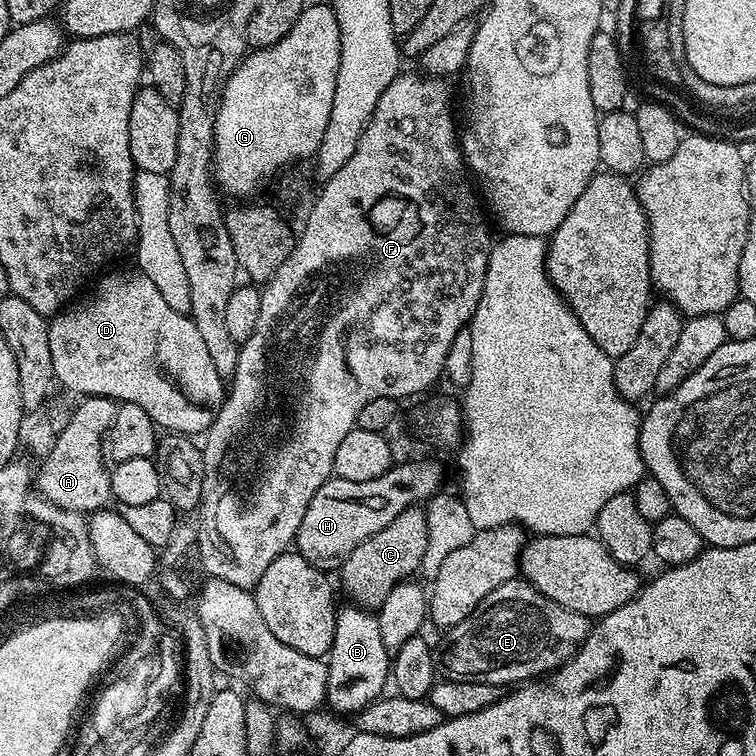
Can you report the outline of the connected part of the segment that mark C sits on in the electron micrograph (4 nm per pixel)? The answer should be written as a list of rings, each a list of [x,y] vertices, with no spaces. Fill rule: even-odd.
[[[417,506],[402,510],[402,514],[398,514],[398,518],[394,518],[394,522],[390,522],[390,526],[385,526],[383,530],[378,530],[378,534],[366,538],[366,542],[354,546],[350,558],[346,558],[340,565],[338,577],[340,576],[340,584],[344,587],[345,594],[353,596],[356,599],[353,601],[365,610],[379,610],[382,602],[386,602],[386,594],[390,594],[390,590],[394,590],[396,584],[415,577],[421,571],[420,564],[423,561],[423,554],[426,552],[426,544],[427,514],[425,509]]]

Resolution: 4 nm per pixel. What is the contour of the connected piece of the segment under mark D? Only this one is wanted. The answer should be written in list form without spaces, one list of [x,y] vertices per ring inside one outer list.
[[[136,268],[106,275],[88,298],[77,302],[57,312],[48,325],[57,383],[77,396],[106,396],[120,404],[141,406],[157,427],[171,433],[207,433],[224,403],[226,386],[192,318],[171,309],[154,282]]]

